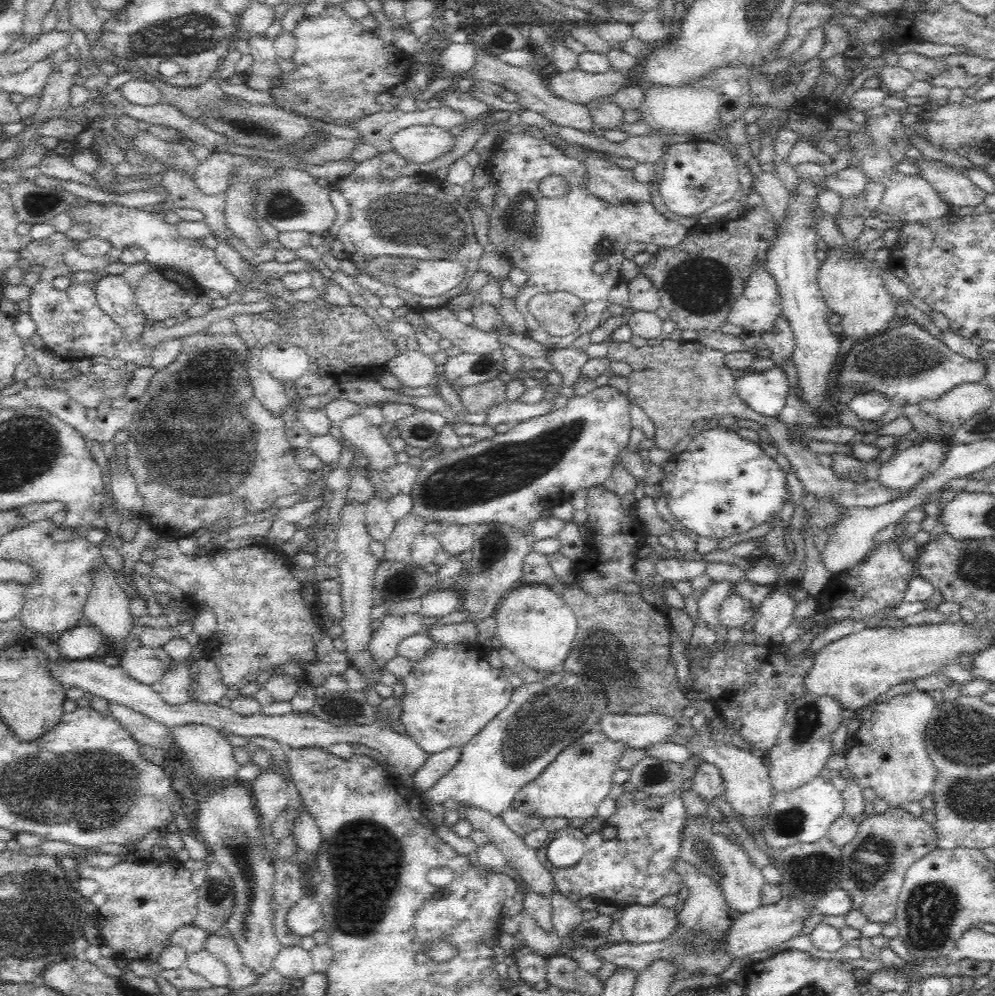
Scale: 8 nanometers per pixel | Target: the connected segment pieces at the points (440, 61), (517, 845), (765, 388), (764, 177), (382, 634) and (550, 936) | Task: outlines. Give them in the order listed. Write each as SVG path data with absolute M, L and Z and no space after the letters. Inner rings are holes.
M452 41L441 54L436 55L436 65L441 72L454 74L456 78L468 72L475 61L475 50L470 42Z
M460 805L458 808L460 816L464 816L466 820L469 820L469 828L472 830L481 830L488 836L490 841L494 841L494 844L498 846L498 849L502 851L504 855L505 864L514 868L518 874L522 875L530 885L532 889L540 891L545 898L550 900L550 891L554 888L554 882L550 871L542 865L542 862L536 855L536 849L528 847L528 844L524 842L524 837L516 835L512 832L508 826L504 824L502 815L492 815L492 813L472 807L472 805Z
M780 368L754 371L739 377L735 382L735 393L754 412L763 417L776 417L784 408L789 382Z
M758 172L758 176L752 182L752 188L762 195L763 203L773 217L774 223L784 220L785 205L788 202L788 190L781 181L770 172Z
M388 612L382 618L382 626L373 632L370 649L377 664L383 670L386 668L388 660L392 660L394 656L398 655L400 640L404 640L406 636L424 632L422 620L424 620L424 616L420 612L408 612L406 616Z
M524 910L518 916L520 936L524 938L525 946L532 948L534 953L539 953L545 957L564 953L562 939L560 939L558 932L553 928L549 931L542 929Z

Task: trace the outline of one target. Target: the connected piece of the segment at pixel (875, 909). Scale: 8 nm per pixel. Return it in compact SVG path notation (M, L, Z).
M889 807L882 814L876 814L873 809L858 824L854 838L841 848L843 859L840 870L840 887L850 894L853 909L860 910L869 921L890 922L896 909L899 892L908 867L921 856L932 852L932 849L936 847L934 829L922 817L916 818L914 814L910 814L902 807Z

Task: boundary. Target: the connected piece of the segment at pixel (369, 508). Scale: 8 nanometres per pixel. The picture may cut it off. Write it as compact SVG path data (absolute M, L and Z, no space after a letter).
M372 494L365 504L363 519L370 540L385 544L386 540L392 536L395 520L389 511L386 498Z

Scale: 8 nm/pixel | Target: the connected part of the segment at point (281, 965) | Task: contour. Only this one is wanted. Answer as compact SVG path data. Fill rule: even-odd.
M298 946L281 947L273 968L286 978L300 980L313 974L313 962L308 950Z

